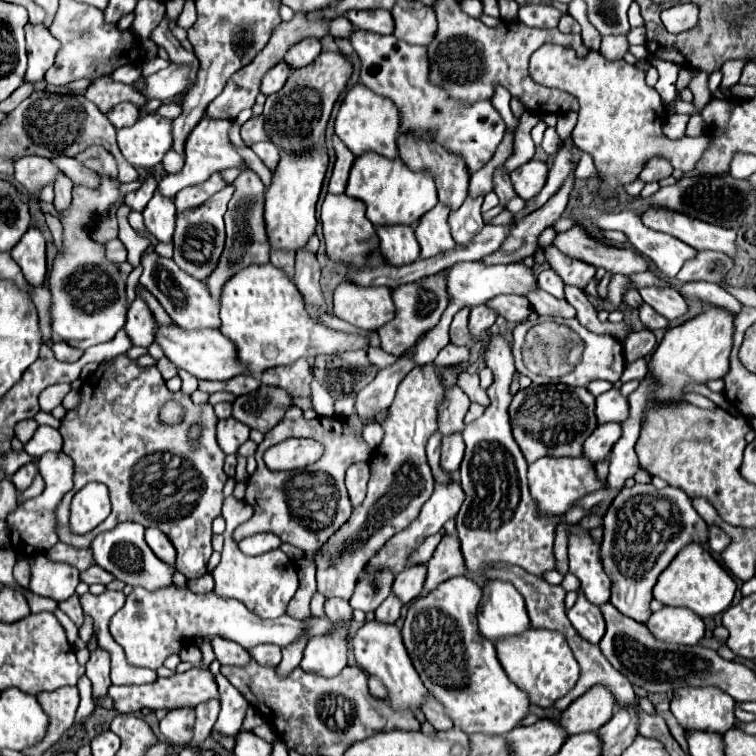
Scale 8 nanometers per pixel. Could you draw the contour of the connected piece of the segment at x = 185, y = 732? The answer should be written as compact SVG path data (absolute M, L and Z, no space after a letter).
M188 708L172 710L160 720L160 732L164 734L172 750L190 744L192 726L194 726L194 710L188 710Z

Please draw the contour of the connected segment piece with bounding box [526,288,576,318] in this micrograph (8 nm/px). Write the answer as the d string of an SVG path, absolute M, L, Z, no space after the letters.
M538 288L530 290L526 294L526 298L530 300L532 308L540 316L544 316L544 314L548 314L548 316L562 316L562 318L574 318L576 316L576 310L566 300L558 300L558 298L550 296L548 292L542 292Z

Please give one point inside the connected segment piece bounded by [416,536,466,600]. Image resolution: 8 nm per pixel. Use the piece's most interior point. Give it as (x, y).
(447, 562)

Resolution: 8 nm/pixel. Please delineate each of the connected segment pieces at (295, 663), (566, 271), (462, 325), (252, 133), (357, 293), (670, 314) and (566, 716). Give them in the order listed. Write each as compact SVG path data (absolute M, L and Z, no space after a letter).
M300 640L296 644L290 644L290 646L282 648L282 662L278 664L278 670L276 670L280 678L284 678L286 674L290 674L294 668L300 666L304 646L306 646L306 640Z
M546 246L544 254L546 254L546 260L548 260L550 268L554 272L558 272L558 276L562 278L562 282L566 286L576 286L576 288L584 290L596 274L594 266L590 266L586 262L580 262L580 260L572 260L572 258L564 256L562 252L558 252L554 246Z
M462 308L460 316L454 316L452 324L450 324L450 342L456 346L466 346L468 342L468 314L470 308Z
M262 116L260 118L250 118L242 126L242 138L244 138L246 146L252 146L254 142L260 142L260 140L268 140L268 136L264 132L264 120L262 120Z
M342 280L334 290L334 316L360 330L378 330L394 314L392 290L386 286L360 288L350 280Z
M646 286L646 288L638 288L638 292L646 304L650 304L658 314L662 314L668 320L686 314L686 302L674 288Z
M598 684L596 688L590 688L584 696L574 700L560 714L560 724L568 734L596 732L610 720L614 708L616 708L614 694L606 690L606 686Z

